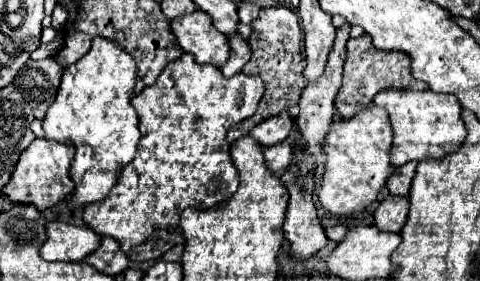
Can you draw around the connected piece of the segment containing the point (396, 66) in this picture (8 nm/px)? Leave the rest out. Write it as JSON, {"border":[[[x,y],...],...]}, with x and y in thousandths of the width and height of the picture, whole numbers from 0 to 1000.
{"border":[[[765,121],[748,135],[723,142],[723,185],[719,185],[719,228],[715,228],[715,306],[706,335],[698,342],[698,384],[715,427],[735,420],[748,391],[765,384],[781,335],[827,313],[827,320],[890,320],[890,299],[865,285],[852,256],[848,199],[831,199],[831,185],[790,185],[773,164],[773,135]]]}

